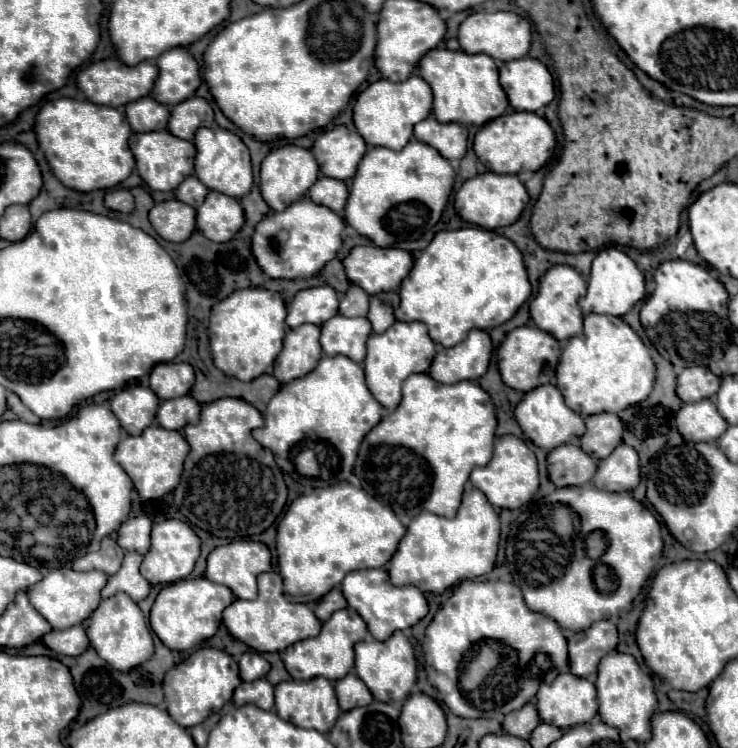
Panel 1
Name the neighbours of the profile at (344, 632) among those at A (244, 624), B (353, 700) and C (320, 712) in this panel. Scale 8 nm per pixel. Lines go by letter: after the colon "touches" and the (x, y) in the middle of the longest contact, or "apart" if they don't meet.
A: touches (304, 638)
B: touches (343, 677)
C: touches (313, 677)

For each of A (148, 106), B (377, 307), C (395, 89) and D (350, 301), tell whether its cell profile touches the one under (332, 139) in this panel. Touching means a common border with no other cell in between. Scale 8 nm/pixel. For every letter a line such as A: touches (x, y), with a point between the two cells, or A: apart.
A: apart
B: apart
C: touches (360, 134)
D: apart

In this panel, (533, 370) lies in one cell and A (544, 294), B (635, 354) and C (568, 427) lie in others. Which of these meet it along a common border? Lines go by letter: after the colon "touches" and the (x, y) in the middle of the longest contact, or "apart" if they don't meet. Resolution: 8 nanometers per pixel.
A: touches (546, 332)
B: touches (557, 364)
C: touches (539, 385)

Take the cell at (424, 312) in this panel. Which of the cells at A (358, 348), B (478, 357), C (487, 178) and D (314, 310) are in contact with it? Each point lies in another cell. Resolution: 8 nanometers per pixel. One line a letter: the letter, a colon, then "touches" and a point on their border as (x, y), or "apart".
A: apart
B: touches (465, 337)
C: touches (483, 227)
D: apart

